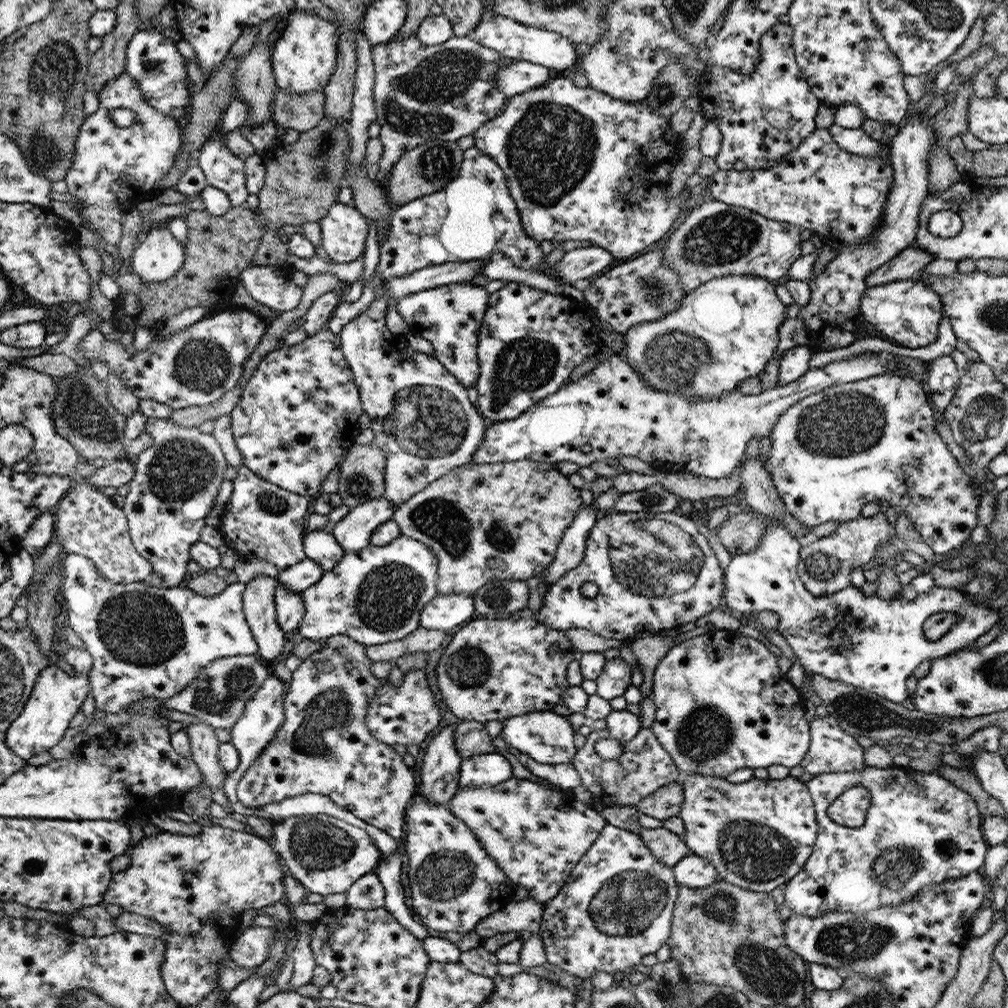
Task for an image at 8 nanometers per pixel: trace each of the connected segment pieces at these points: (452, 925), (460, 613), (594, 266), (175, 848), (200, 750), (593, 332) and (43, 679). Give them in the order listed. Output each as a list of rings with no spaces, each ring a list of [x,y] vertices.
[[[416,795],[414,802],[407,806],[404,818],[408,834],[402,848],[406,855],[408,854],[408,866],[410,866],[408,868],[410,902],[418,919],[431,933],[457,932],[464,936],[474,931],[482,919],[514,900],[516,886],[496,864],[496,860],[486,854],[476,834],[446,806],[426,803],[422,796]]]
[[[438,593],[426,603],[420,614],[420,627],[432,630],[452,630],[472,621],[476,612],[474,595],[464,593]]]
[[[591,245],[566,252],[552,269],[554,273],[560,275],[560,279],[566,281],[566,284],[572,285],[581,278],[588,279],[600,275],[616,262],[617,260],[608,250]]]
[[[202,823],[202,832],[196,834],[196,836],[184,836],[164,830],[153,836],[144,836],[140,842],[134,845],[134,848],[126,850],[126,854],[131,857],[131,864],[128,869],[114,873],[109,889],[106,890],[106,902],[108,904],[118,904],[126,912],[150,918],[162,926],[165,935],[161,937],[161,940],[166,943],[166,950],[160,972],[164,987],[166,987],[166,991],[170,997],[181,1002],[184,1006],[198,1006],[206,996],[210,996],[214,990],[218,990],[220,982],[218,980],[218,973],[216,972],[220,968],[220,960],[230,957],[230,948],[234,946],[235,940],[243,934],[243,918],[246,916],[246,911],[248,909],[261,909],[263,906],[278,902],[284,896],[284,884],[282,884],[284,874],[280,870],[278,856],[272,850],[272,846],[268,848],[268,841],[262,840],[262,837],[249,829],[236,831],[230,828],[224,828],[221,825],[211,826],[209,823]]]
[[[200,720],[196,724],[185,728],[189,735],[189,742],[192,744],[192,759],[198,766],[201,766],[202,774],[205,775],[204,787],[212,790],[223,788],[224,780],[228,774],[220,767],[218,750],[220,741],[216,737],[215,729]]]
[[[508,282],[503,288],[492,293],[488,299],[489,304],[486,310],[483,322],[480,325],[480,330],[478,334],[478,344],[477,344],[477,355],[480,374],[478,380],[476,380],[475,389],[478,392],[478,400],[476,407],[478,412],[484,418],[490,418],[490,420],[496,420],[497,422],[512,420],[513,418],[518,418],[525,410],[528,410],[530,406],[540,402],[543,398],[554,394],[560,387],[564,386],[569,382],[569,376],[574,372],[574,369],[586,359],[589,355],[599,352],[602,341],[599,336],[599,329],[595,327],[594,315],[591,310],[587,309],[585,304],[574,299],[571,295],[566,295],[564,293],[552,294],[550,291],[545,291],[538,289],[538,287],[533,287],[526,283],[519,282]]]
[[[53,662],[41,671],[36,682],[32,697],[29,698],[20,717],[9,727],[9,731],[5,735],[5,741],[13,749],[13,753],[26,760],[38,752],[50,750],[52,746],[56,746],[62,740],[62,736],[70,728],[70,720],[74,718],[74,714],[80,710],[82,702],[90,694],[91,680],[88,680],[88,673],[72,672],[72,674],[68,674]]]

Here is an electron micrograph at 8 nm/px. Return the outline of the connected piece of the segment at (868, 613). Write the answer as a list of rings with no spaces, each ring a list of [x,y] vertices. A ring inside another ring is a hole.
[[[768,518],[766,533],[762,537],[762,543],[758,543],[758,549],[731,556],[728,569],[724,572],[726,584],[720,606],[729,613],[742,617],[746,617],[750,612],[764,610],[777,612],[779,616],[777,630],[796,654],[805,673],[812,676],[818,674],[829,680],[846,682],[886,698],[890,702],[907,704],[910,695],[907,693],[906,681],[913,676],[914,670],[922,662],[930,660],[932,663],[938,658],[970,647],[982,634],[994,628],[1001,619],[990,607],[974,603],[960,588],[934,585],[929,591],[917,593],[914,600],[902,598],[900,594],[890,599],[882,599],[876,594],[866,596],[860,587],[852,584],[830,595],[813,595],[806,590],[797,573],[800,549],[800,542],[790,535],[790,531],[782,521]],[[940,612],[954,612],[958,616],[958,621],[942,635],[942,638],[930,641],[923,631],[924,621],[930,615]]]

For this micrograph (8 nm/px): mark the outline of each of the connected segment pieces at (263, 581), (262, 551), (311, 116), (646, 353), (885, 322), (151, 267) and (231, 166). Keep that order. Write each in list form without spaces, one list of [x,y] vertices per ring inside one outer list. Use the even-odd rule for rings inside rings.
[[[259,575],[245,584],[244,611],[257,640],[256,655],[268,668],[282,654],[286,644],[286,633],[277,620],[277,603],[274,591],[277,578]]]
[[[245,465],[238,468],[238,475],[234,477],[232,484],[232,496],[223,507],[220,524],[226,546],[240,552],[240,559],[256,557],[266,560],[274,564],[279,572],[304,561],[307,557],[304,522],[311,513],[313,499],[271,483],[254,474]]]
[[[277,87],[272,104],[273,120],[300,133],[316,127],[325,117],[323,90],[324,87],[320,87],[308,93],[290,93]]]
[[[728,275],[725,277],[712,278],[708,282],[701,284],[698,288],[690,291],[682,298],[681,308],[662,319],[655,319],[642,325],[632,326],[628,332],[624,332],[624,341],[626,348],[622,348],[617,354],[624,355],[628,359],[628,363],[658,391],[664,393],[678,393],[690,399],[708,399],[708,397],[720,397],[720,395],[728,395],[730,391],[737,390],[738,383],[750,377],[760,376],[768,364],[776,354],[776,347],[779,343],[778,327],[786,320],[787,306],[782,303],[776,294],[774,285],[766,278],[760,278],[754,275]]]
[[[918,277],[867,287],[860,303],[862,321],[870,322],[885,338],[896,344],[922,348],[935,343],[938,338],[938,326],[943,316],[942,299]]]
[[[168,228],[150,231],[134,250],[132,270],[142,281],[166,282],[184,266],[185,250]]]
[[[216,128],[216,130],[212,132],[212,136],[204,142],[204,146],[200,148],[198,155],[199,158],[196,160],[196,164],[198,164],[203,171],[207,184],[226,193],[232,207],[242,207],[242,204],[247,202],[250,195],[247,192],[245,184],[245,160],[238,158],[238,156],[226,146],[225,133],[219,130],[219,128]]]

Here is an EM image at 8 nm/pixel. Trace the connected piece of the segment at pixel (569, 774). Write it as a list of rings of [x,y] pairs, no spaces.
[[[518,753],[518,760],[534,776],[542,780],[548,780],[553,785],[558,785],[562,789],[574,789],[581,786],[580,775],[572,763],[544,764],[536,762],[532,757]]]

